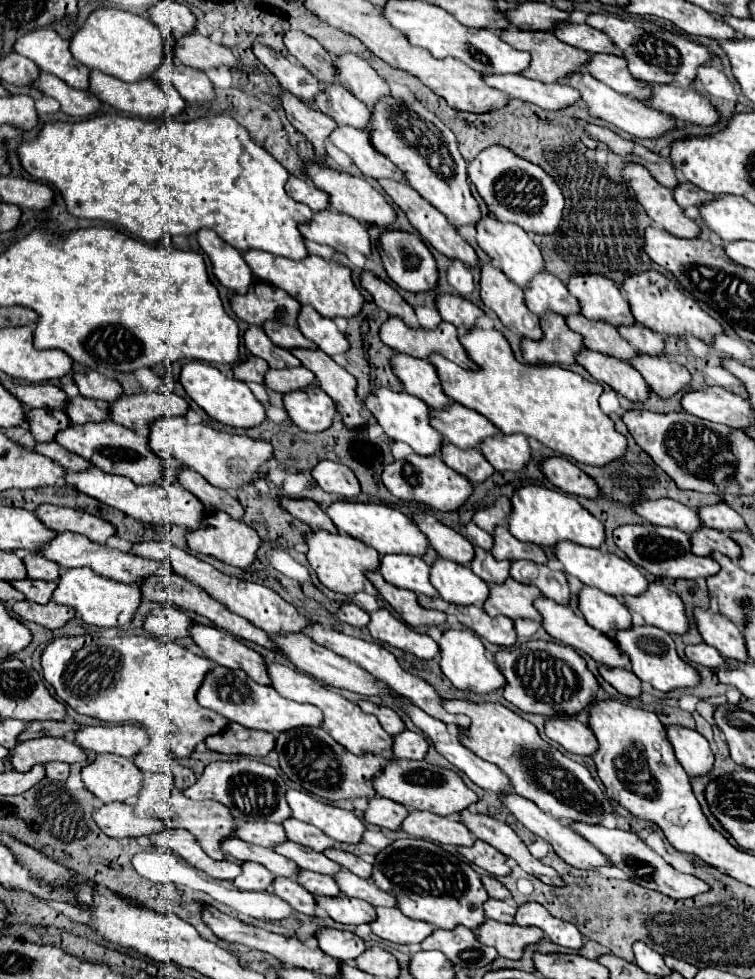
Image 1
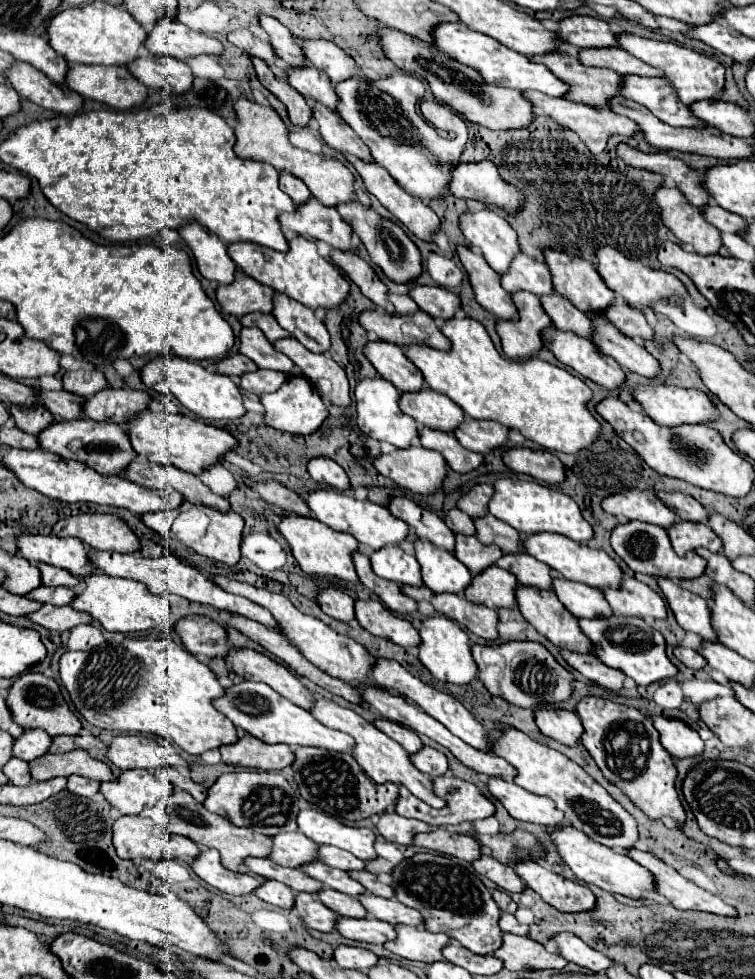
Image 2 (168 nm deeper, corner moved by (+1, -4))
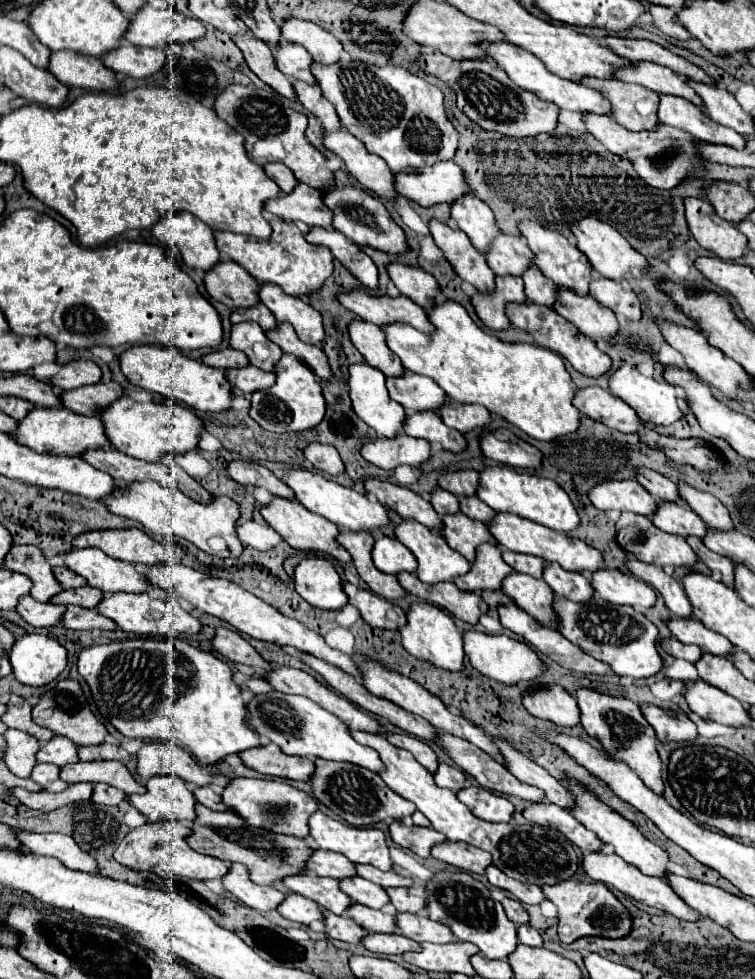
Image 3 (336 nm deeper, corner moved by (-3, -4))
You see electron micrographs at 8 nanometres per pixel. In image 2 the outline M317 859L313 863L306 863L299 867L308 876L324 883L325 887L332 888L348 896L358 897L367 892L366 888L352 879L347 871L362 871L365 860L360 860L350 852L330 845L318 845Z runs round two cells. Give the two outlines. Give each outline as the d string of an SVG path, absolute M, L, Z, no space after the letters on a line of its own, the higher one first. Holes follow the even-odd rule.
M318 845L319 861L340 871L362 871L365 860L360 860L350 852L335 848L330 845Z
M317 859L313 863L306 863L299 867L308 876L324 883L325 887L332 888L338 892L348 894L348 896L358 897L367 892L366 888L359 884L356 879L352 879L347 871L340 871L339 868L332 868Z

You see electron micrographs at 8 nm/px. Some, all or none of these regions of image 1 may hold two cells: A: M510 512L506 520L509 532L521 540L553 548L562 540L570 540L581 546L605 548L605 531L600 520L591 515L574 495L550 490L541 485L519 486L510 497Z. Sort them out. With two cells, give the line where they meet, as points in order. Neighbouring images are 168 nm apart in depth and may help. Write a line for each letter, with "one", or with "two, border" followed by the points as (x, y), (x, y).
A: one

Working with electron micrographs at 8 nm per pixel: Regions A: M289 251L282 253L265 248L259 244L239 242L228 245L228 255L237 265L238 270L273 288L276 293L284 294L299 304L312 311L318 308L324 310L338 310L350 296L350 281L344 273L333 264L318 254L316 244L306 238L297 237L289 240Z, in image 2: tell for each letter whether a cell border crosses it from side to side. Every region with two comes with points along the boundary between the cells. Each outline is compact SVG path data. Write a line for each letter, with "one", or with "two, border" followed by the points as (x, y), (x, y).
A: one

